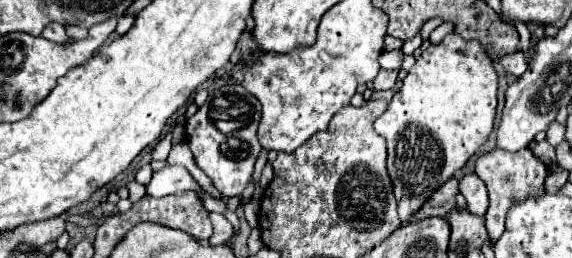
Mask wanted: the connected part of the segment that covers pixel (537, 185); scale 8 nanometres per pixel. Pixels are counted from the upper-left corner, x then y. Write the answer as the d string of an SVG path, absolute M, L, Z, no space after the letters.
M496 148L488 154L482 154L476 160L476 176L488 186L488 194L490 194L490 208L486 212L486 228L488 228L490 242L496 242L504 232L508 196L540 196L540 192L544 192L546 174L548 168L528 148L520 152L506 152Z

